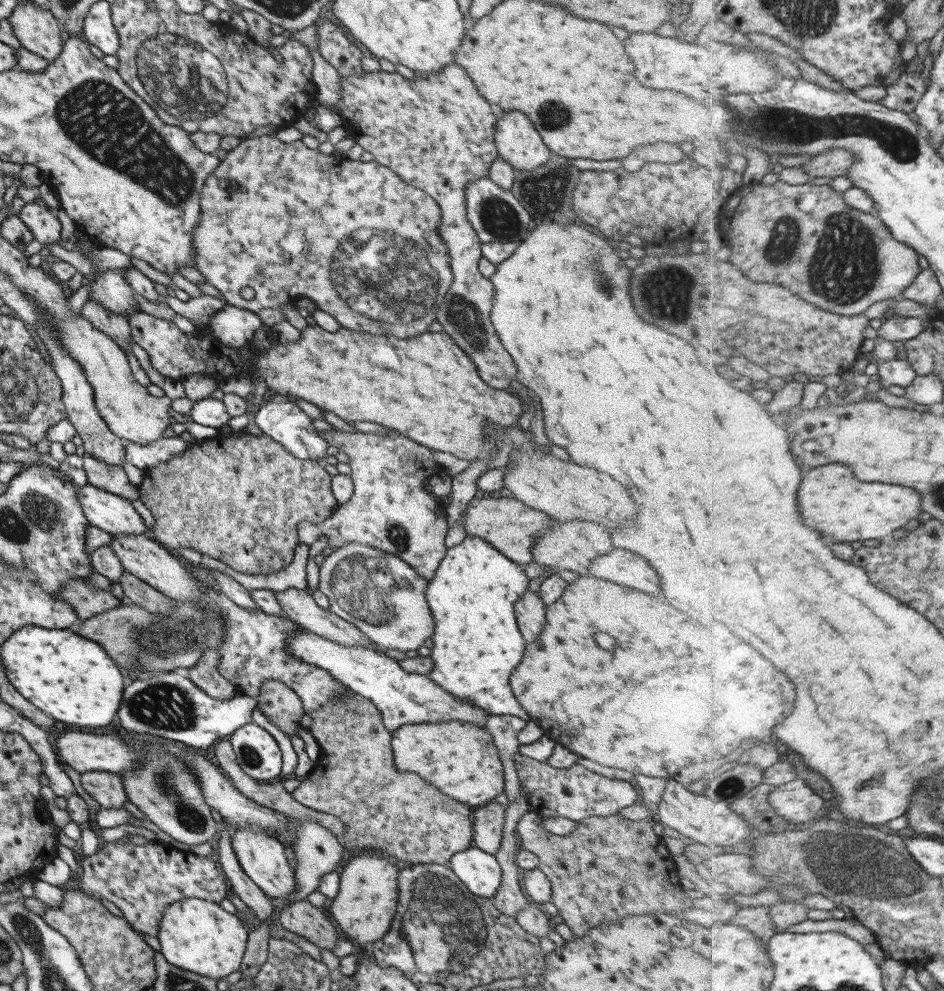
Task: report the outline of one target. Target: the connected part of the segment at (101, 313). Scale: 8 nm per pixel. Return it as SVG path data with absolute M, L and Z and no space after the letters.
M92 298L83 304L80 316L87 320L93 328L108 336L121 351L129 352L133 340L127 319L103 308Z

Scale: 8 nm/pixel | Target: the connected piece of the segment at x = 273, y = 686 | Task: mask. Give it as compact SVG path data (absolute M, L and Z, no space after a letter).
M265 680L259 685L256 708L259 709L270 723L282 730L289 738L296 736L297 728L301 727L301 717L305 713L301 708L299 697L293 690L287 689L279 680Z

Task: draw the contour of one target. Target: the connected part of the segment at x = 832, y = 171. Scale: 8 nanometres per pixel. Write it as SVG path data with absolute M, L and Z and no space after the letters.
M833 150L829 154L812 156L802 166L809 177L826 176L834 179L848 174L855 163L853 154L839 154L839 150Z

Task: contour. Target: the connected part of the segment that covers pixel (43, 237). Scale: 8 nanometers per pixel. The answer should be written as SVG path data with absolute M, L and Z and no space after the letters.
M40 202L25 203L17 215L32 234L32 237L46 246L59 240L59 224L54 212Z

